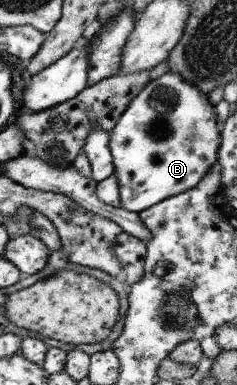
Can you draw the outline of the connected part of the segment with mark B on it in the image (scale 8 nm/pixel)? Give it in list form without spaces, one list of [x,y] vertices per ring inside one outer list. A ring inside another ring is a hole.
[[[167,71],[156,79],[148,79],[145,83],[145,87],[129,101],[125,111],[121,114],[121,117],[115,123],[115,127],[112,127],[108,134],[108,147],[113,163],[113,173],[115,173],[115,179],[119,183],[119,201],[121,201],[121,208],[138,214],[140,211],[163,201],[169,199],[174,195],[179,195],[184,191],[189,191],[192,187],[195,187],[203,175],[207,175],[207,171],[211,169],[211,166],[216,162],[218,158],[218,147],[220,142],[220,127],[215,115],[215,109],[208,102],[207,95],[199,93],[195,87],[191,87],[191,83],[187,83],[177,75],[177,73],[171,73]]]

